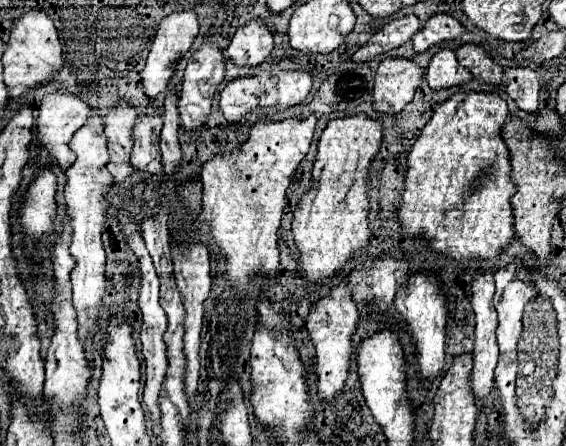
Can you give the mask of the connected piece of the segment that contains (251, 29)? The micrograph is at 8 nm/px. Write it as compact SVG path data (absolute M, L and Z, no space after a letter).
M254 18L252 22L236 30L224 56L236 66L260 66L268 58L272 48L274 44L270 30L262 24L262 20Z

